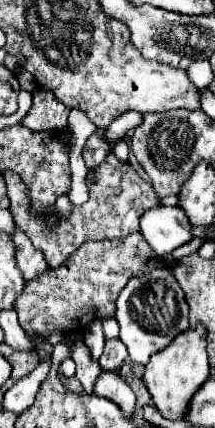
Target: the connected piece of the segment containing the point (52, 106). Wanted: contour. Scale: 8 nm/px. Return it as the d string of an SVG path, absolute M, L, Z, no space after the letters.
M37 89L33 93L33 103L27 115L23 117L21 125L31 131L45 131L45 129L63 129L67 125L69 107L61 105L53 93Z

